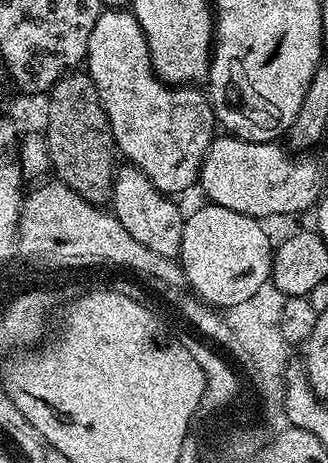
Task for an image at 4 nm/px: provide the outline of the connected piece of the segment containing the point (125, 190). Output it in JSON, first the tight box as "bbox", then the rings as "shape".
{"bbox":[110,166,185,257],"shape":[[[124,166],[117,171],[112,181],[112,198],[110,208],[122,222],[126,234],[137,242],[142,242],[154,254],[170,257],[179,257],[182,230],[184,229],[185,213],[180,213],[180,208],[175,204],[173,197],[167,192],[158,190],[142,170],[131,166]]]}

